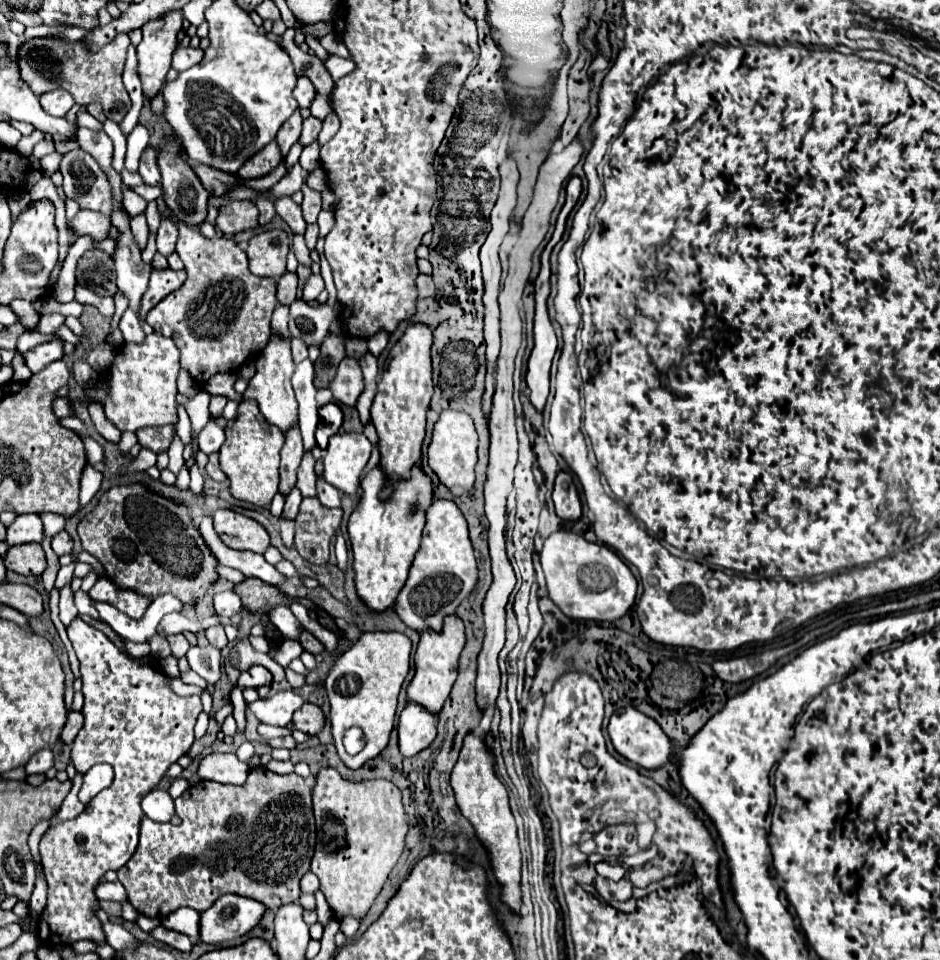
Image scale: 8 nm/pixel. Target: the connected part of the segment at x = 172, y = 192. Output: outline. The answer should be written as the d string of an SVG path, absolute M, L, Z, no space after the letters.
M168 136L168 138L170 138L170 152L166 152L166 148L162 148L160 156L158 156L158 166L162 172L164 200L176 220L184 222L186 226L200 226L206 220L206 202L208 202L210 194L202 188L202 184L198 184L198 176L194 176L194 172L190 172L190 166L184 160L184 152L182 152L182 146L178 144L178 140L174 140L174 136Z

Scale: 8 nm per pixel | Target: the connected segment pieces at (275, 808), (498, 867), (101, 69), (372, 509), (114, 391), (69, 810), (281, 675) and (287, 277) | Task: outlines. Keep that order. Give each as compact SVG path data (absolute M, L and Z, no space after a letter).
M260 766L250 770L250 776L244 786L224 786L218 782L202 780L196 786L190 786L180 798L176 798L176 816L180 818L178 826L174 826L172 822L160 824L150 818L142 818L140 844L134 856L118 870L118 880L126 888L128 902L140 914L162 920L182 906L194 908L196 912L204 912L222 894L254 898L262 902L268 910L298 902L300 878L310 868L316 842L312 790L302 776L280 776Z
M468 734L460 752L460 758L452 770L450 780L454 792L456 792L456 804L462 812L462 816L474 826L476 838L486 848L490 856L490 866L494 872L496 882L500 884L500 898L502 902L514 912L520 914L522 906L522 892L520 892L520 846L516 836L516 822L510 812L508 804L508 792L504 784L494 774L494 756L490 748L484 744L482 738Z
M116 36L102 52L88 54L84 52L80 42L68 44L56 38L34 38L30 40L30 50L28 46L20 48L20 76L32 88L34 94L44 94L48 90L62 88L70 92L72 98L82 106L98 102L102 104L106 116L120 124L132 106L130 96L122 84L122 70L126 62L128 44L128 36Z
M376 466L364 478L362 500L356 504L348 522L348 536L354 554L352 568L356 592L360 600L374 612L384 612L386 608L394 606L396 596L408 578L414 554L420 548L426 508L432 504L432 482L420 466L414 468L410 480L402 480L394 486L394 492L388 500L378 498L382 484L384 472L380 466Z
M148 334L140 344L124 344L106 372L108 394L104 414L120 432L136 432L146 426L166 426L178 422L176 378L180 372L180 354L170 338Z
M76 774L74 786L72 786L72 790L68 792L68 796L64 798L64 802L62 802L62 806L60 806L60 812L52 818L52 824L62 822L62 820L68 820L68 818L74 818L74 816L78 816L78 814L82 812L84 804L78 800L78 788L80 788L80 784L82 784L82 774Z
M242 638L236 642L236 646L228 652L226 660L224 660L224 674L232 680L232 684L236 684L238 676L254 665L263 665L271 673L274 682L280 682L285 679L285 670L278 663L274 662L268 654L256 652L250 644L248 638Z
M286 272L282 278L276 280L276 300L278 304L284 304L284 306L290 306L294 302L294 296L296 296L296 286L298 286L298 278L296 274L290 274Z

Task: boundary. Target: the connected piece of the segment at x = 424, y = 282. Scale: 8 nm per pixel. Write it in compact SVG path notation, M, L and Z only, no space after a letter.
M420 273L416 284L418 284L418 298L426 298L426 296L434 294L434 282L428 274Z

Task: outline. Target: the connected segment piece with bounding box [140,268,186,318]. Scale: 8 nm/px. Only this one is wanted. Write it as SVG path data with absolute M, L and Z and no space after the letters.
M166 268L162 272L154 270L150 276L148 290L144 292L144 296L140 300L140 318L144 318L166 294L180 288L184 284L184 280L186 280L184 270L180 270L180 272L170 272L170 268Z

